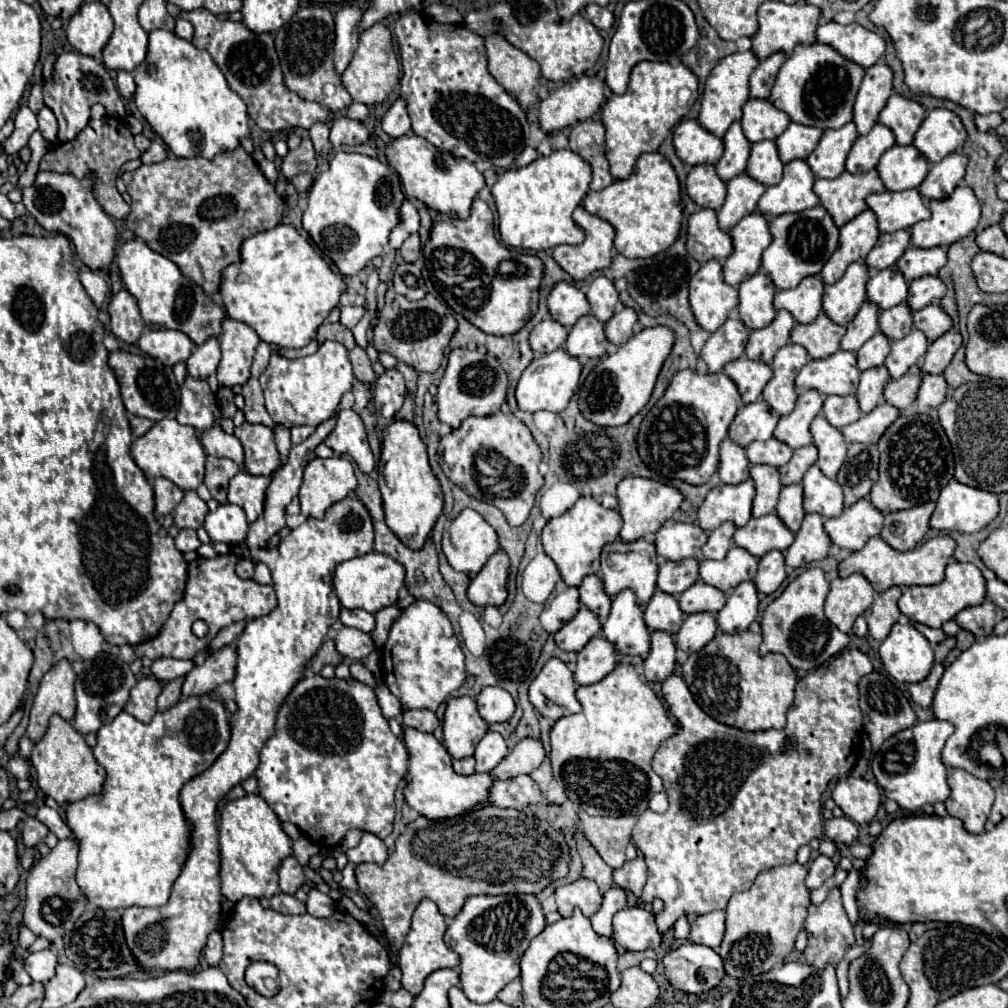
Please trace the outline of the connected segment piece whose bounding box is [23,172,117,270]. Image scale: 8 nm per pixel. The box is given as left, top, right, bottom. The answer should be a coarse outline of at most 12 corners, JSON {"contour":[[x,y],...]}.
{"contour":[[39,172],[27,212],[105,270],[117,230],[91,192],[93,176]]}

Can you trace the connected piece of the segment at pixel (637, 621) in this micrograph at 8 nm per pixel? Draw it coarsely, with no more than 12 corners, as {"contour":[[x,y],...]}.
{"contour":[[635,592],[615,596],[605,638],[623,654],[645,656],[651,634]]}

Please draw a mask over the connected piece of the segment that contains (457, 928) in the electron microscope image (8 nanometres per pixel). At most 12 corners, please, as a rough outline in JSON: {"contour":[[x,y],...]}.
{"contour":[[535,894],[471,896],[445,932],[467,998],[495,1000],[543,928]]}

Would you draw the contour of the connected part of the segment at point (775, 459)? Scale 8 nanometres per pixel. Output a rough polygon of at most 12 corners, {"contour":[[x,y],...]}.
{"contour":[[777,438],[751,442],[751,464],[781,468],[791,460],[793,448]]}

